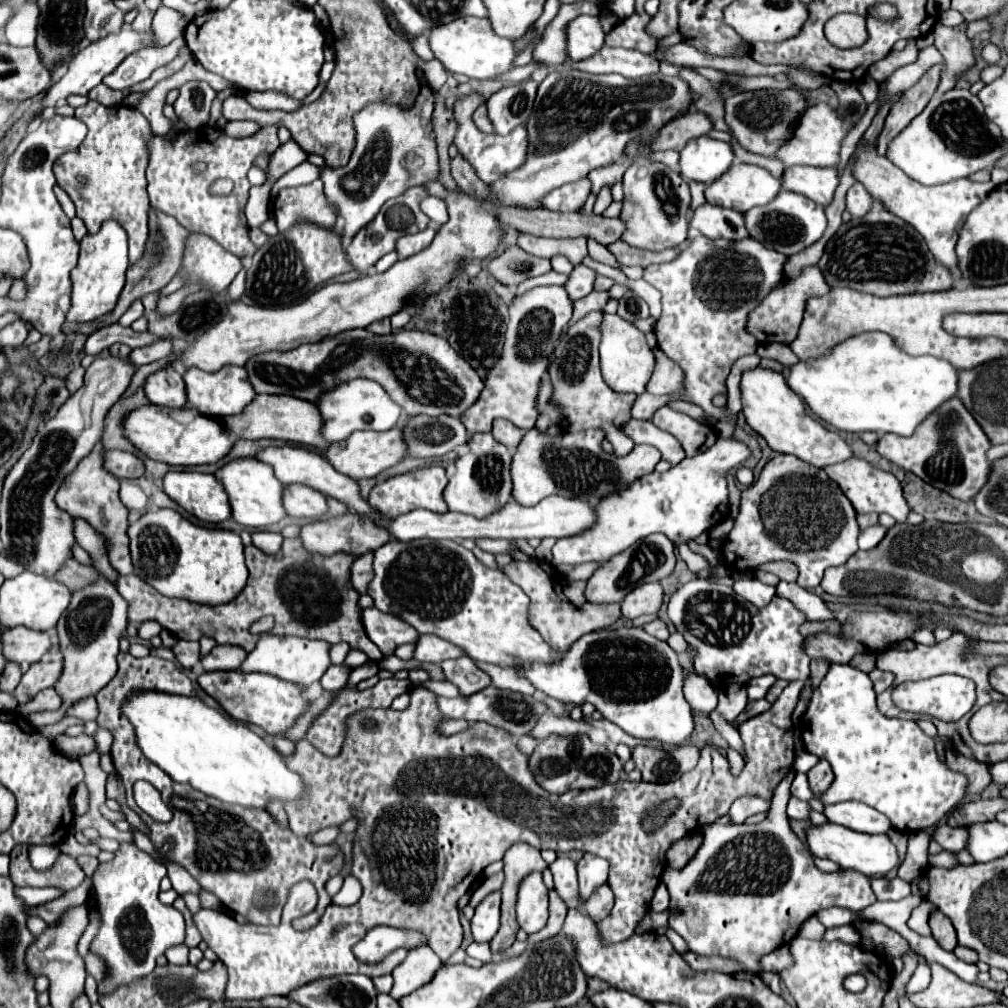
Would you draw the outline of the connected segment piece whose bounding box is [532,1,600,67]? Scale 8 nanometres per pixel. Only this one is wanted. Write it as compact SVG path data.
M580 1L574 5L560 5L556 17L546 25L542 39L534 47L534 63L540 63L544 67L556 67L564 65L568 59L566 53L566 21L574 21L578 15L598 15L598 5L590 5L590 1Z

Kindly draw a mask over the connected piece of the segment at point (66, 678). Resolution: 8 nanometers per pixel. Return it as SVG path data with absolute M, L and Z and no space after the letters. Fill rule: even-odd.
M102 575L94 585L72 593L72 601L58 621L58 637L60 637L60 653L64 657L64 669L54 689L62 697L62 707L58 711L42 711L30 715L28 722L32 727L38 729L48 723L58 723L60 719L64 719L66 711L74 703L82 701L84 697L96 695L116 675L118 641L128 625L126 611L128 611L126 601L120 597L114 585L108 583Z

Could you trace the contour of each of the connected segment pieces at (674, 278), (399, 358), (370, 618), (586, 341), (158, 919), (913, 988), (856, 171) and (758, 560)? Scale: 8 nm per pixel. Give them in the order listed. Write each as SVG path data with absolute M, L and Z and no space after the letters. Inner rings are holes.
M698 235L698 237L690 237L682 245L682 253L678 253L674 261L650 265L644 271L644 281L654 285L662 293L662 315L654 327L658 347L672 361L676 361L684 371L686 375L684 399L694 405L700 405L706 415L718 421L715 427L722 438L732 436L737 424L737 415L729 413L726 406L714 407L712 397L718 393L726 393L726 377L730 373L732 363L738 357L756 351L758 347L756 339L750 337L750 333L746 333L746 317L750 315L750 309L756 309L762 297L766 297L766 293L770 293L770 289L778 285L778 281L784 279L786 261L788 261L786 255L774 253L774 249L766 249L762 243L752 241L752 239L728 241L728 239L708 239L704 235Z
M350 329L350 331L342 331L334 339L300 345L286 353L260 353L258 357L250 357L250 361L246 361L244 367L248 369L248 377L250 377L256 393L292 395L292 397L306 399L312 403L318 399L318 395L324 389L330 389L342 381L366 377L366 379L380 383L386 389L386 393L390 395L390 399L394 403L398 403L408 415L426 413L426 415L436 417L436 415L448 413L448 415L460 417L470 405L476 403L476 399L480 397L480 391L482 391L482 379L478 377L478 373L474 373L470 363L466 363L462 357L458 357L458 353L454 353L454 349L450 347L450 343L444 337L438 337L438 335L432 335L426 331L418 331L418 329L410 329L410 331L402 329L394 335L374 335L366 329Z
M376 607L364 609L362 621L370 641L378 645L384 655L392 655L396 647L404 643L414 643L420 637L420 633L412 625L406 625L402 619L382 613Z
M588 313L578 323L574 323L566 337L556 345L554 359L550 363L550 379L554 385L554 401L562 405L564 431L584 431L590 427L598 427L606 433L606 439L614 447L614 455L622 457L634 449L634 441L622 433L622 425L630 419L630 407L636 399L632 393L616 393L612 391L600 373L600 325L602 313ZM558 353L558 359L556 359Z
M128 843L118 849L114 861L102 863L94 873L94 891L102 927L90 949L108 965L108 977L98 985L98 993L112 993L118 985L128 985L146 977L154 971L158 955L172 945L184 943L182 913L158 901L162 877L166 877L166 867Z
M918 965L916 971L912 973L908 985L906 985L906 993L918 993L918 991L924 991L926 985L930 985L930 969L924 965Z
M858 141L852 157L854 157L854 165L852 165L854 179L866 187L866 191L872 195L874 201L882 203L890 213L894 213L896 217L910 223L924 237L934 259L940 261L938 265L942 265L948 271L952 271L954 275L958 275L958 255L954 251L958 229L962 227L968 213L976 205L980 205L986 199L986 195L994 189L994 183L992 181L974 183L968 179L958 179L958 181L950 181L946 185L926 187L926 185L910 179L908 175L904 175L886 157L878 155L876 145L862 145L862 141Z
M776 455L764 465L758 481L742 491L740 513L726 537L726 543L720 549L722 565L728 571L752 571L768 561L792 561L798 565L800 571L798 585L804 589L814 589L820 585L822 575L828 567L844 565L858 551L858 533L860 527L856 523L856 511L852 503L822 469L794 455Z

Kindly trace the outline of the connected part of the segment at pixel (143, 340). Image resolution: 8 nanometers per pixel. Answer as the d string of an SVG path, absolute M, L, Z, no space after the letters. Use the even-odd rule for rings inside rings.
M114 323L114 325L106 325L106 327L94 331L92 335L88 335L84 351L90 355L98 355L102 349L110 347L112 343L126 343L130 347L134 347L138 343L138 347L144 347L144 345L150 345L154 341L158 341L158 337L154 337L148 331L136 333L130 327L122 327L122 325Z

